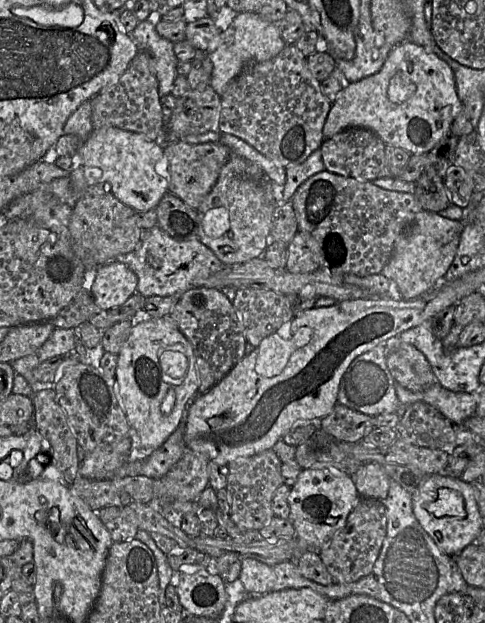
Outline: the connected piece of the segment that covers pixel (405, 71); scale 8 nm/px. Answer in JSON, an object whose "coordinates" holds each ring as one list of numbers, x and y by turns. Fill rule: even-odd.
{"coordinates":[[406,40,395,46,390,51,383,67,377,73,359,81,350,83,339,92,336,100,332,103,325,120,325,124,323,126,323,136,324,138,328,139,347,128,365,128,375,133,385,144,401,147,412,155,428,153,444,136,450,132,452,122,463,107,463,103,457,94,455,76,451,67,444,60,440,59,435,53,426,50,424,47,412,42,411,40]]}

